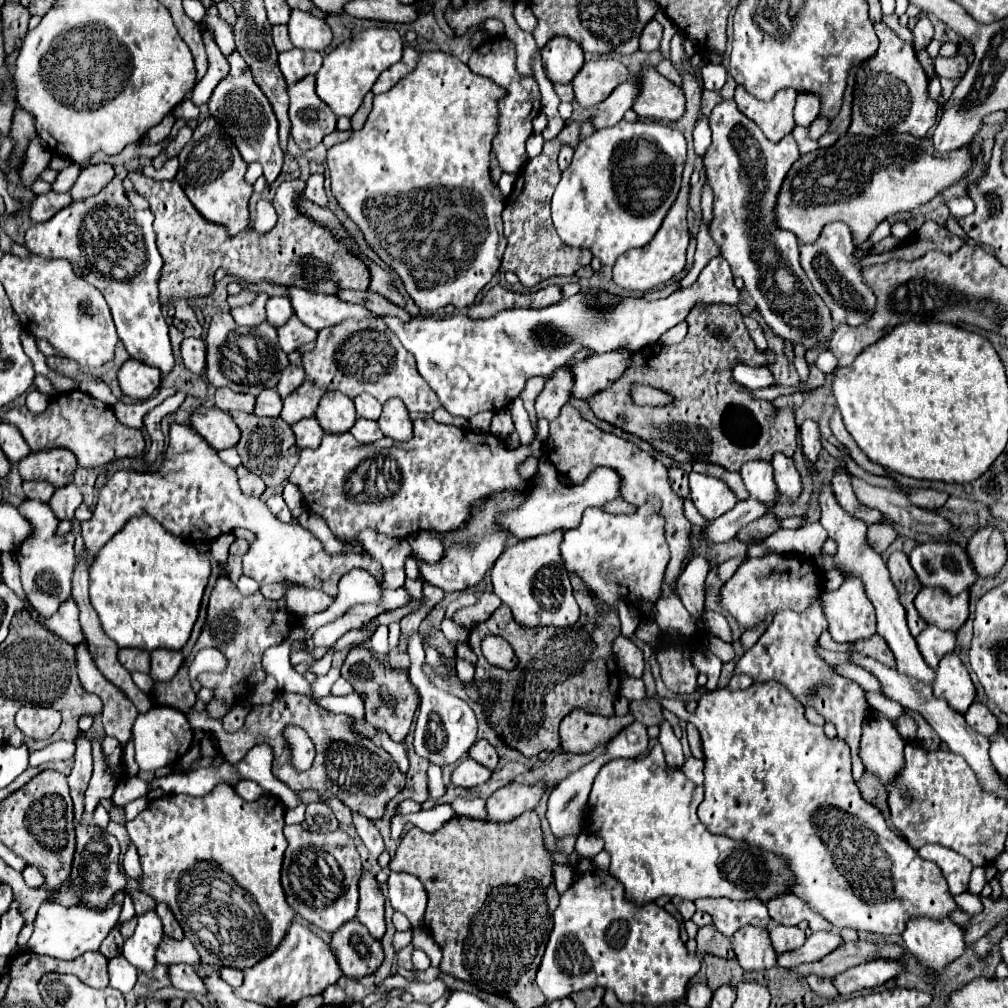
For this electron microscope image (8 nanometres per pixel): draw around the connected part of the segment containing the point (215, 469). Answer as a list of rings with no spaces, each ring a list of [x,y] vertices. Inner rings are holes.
[[[172,422],[168,436],[168,450],[164,452],[164,460],[156,472],[118,470],[101,488],[92,520],[80,524],[84,544],[94,556],[132,516],[148,514],[154,516],[170,534],[194,544],[212,544],[212,540],[236,528],[250,530],[256,540],[250,542],[248,552],[242,556],[242,571],[258,584],[278,582],[286,586],[308,586],[336,598],[340,576],[352,568],[370,572],[376,582],[382,584],[380,564],[376,564],[376,560],[368,554],[328,554],[312,532],[300,524],[284,524],[276,520],[262,500],[242,494],[236,470],[224,464],[218,452],[200,438],[192,426]]]

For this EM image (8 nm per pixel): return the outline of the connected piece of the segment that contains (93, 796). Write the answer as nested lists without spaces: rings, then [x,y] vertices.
[[[94,742],[92,750],[94,750],[94,774],[92,774],[90,786],[86,790],[86,810],[84,810],[86,820],[94,814],[96,806],[98,806],[98,802],[102,798],[112,798],[114,788],[116,788],[116,780],[108,772],[108,766],[106,766],[100,742]]]

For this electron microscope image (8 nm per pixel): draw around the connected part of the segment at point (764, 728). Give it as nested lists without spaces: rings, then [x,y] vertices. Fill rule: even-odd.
[[[770,680],[770,682],[754,682],[750,688],[746,690],[730,690],[730,688],[720,688],[714,692],[704,692],[702,698],[698,700],[698,708],[696,712],[690,716],[690,720],[702,738],[702,750],[704,754],[704,799],[702,804],[698,806],[698,818],[700,822],[704,822],[704,826],[712,832],[712,834],[724,834],[732,840],[742,840],[748,842],[750,846],[760,846],[762,850],[770,850],[778,856],[786,856],[790,860],[790,870],[796,876],[796,886],[792,888],[792,892],[796,896],[800,896],[814,912],[818,912],[820,916],[824,916],[828,922],[834,924],[836,930],[850,926],[854,930],[864,930],[864,932],[876,932],[882,936],[894,936],[894,934],[902,934],[906,928],[906,922],[914,916],[928,916],[928,918],[948,918],[948,914],[952,910],[956,910],[956,902],[952,898],[952,894],[948,892],[948,884],[944,882],[944,876],[940,872],[940,868],[924,858],[918,856],[918,852],[900,836],[896,836],[884,822],[882,812],[868,804],[866,800],[862,800],[856,782],[852,780],[852,772],[850,772],[850,748],[840,740],[840,738],[826,738],[824,730],[820,726],[810,724],[804,718],[804,706],[778,682]]]

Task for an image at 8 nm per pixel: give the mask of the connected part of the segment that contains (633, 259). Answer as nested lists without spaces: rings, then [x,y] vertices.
[[[693,165],[685,167],[682,175],[682,190],[676,198],[676,204],[672,206],[672,210],[668,212],[668,216],[664,218],[662,228],[658,230],[658,234],[652,238],[652,242],[648,242],[642,248],[634,248],[628,250],[626,254],[622,254],[616,264],[614,264],[614,282],[626,290],[652,290],[668,280],[672,280],[676,274],[680,274],[686,266],[686,248],[690,242],[690,234],[688,234],[688,226],[686,226],[686,208],[688,208],[688,188],[690,176],[694,171]]]

